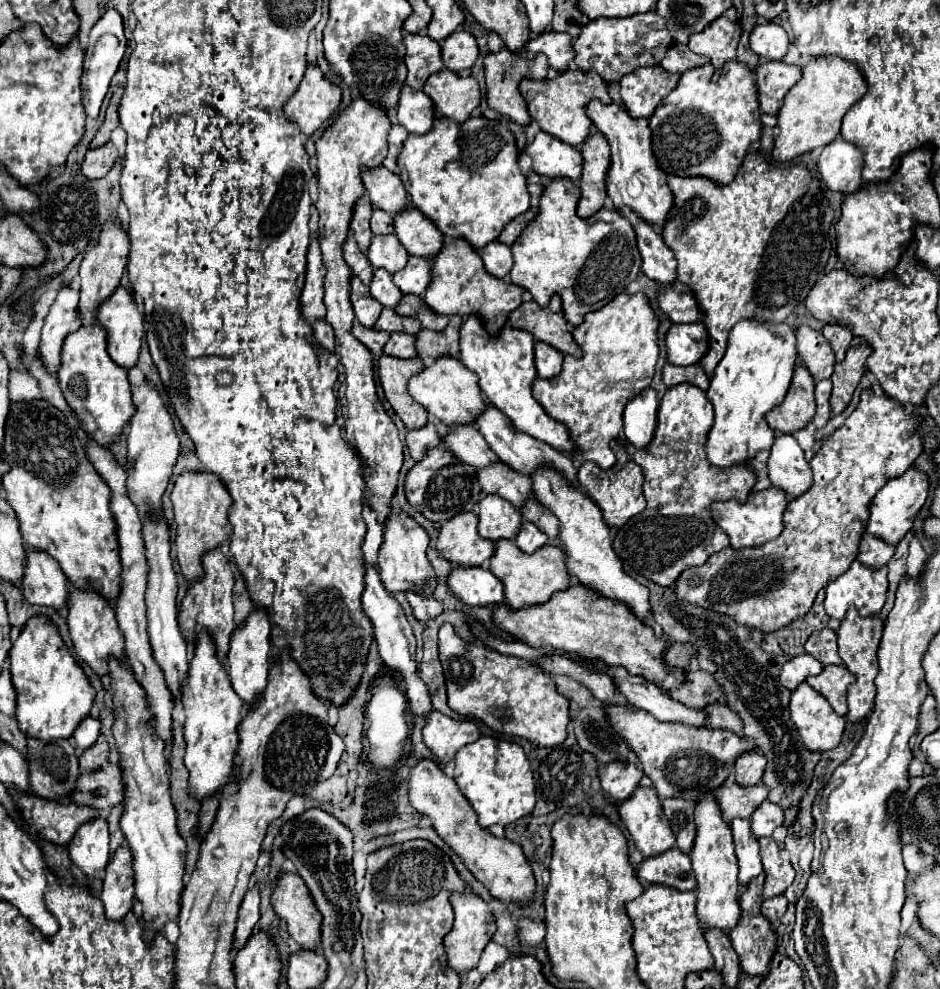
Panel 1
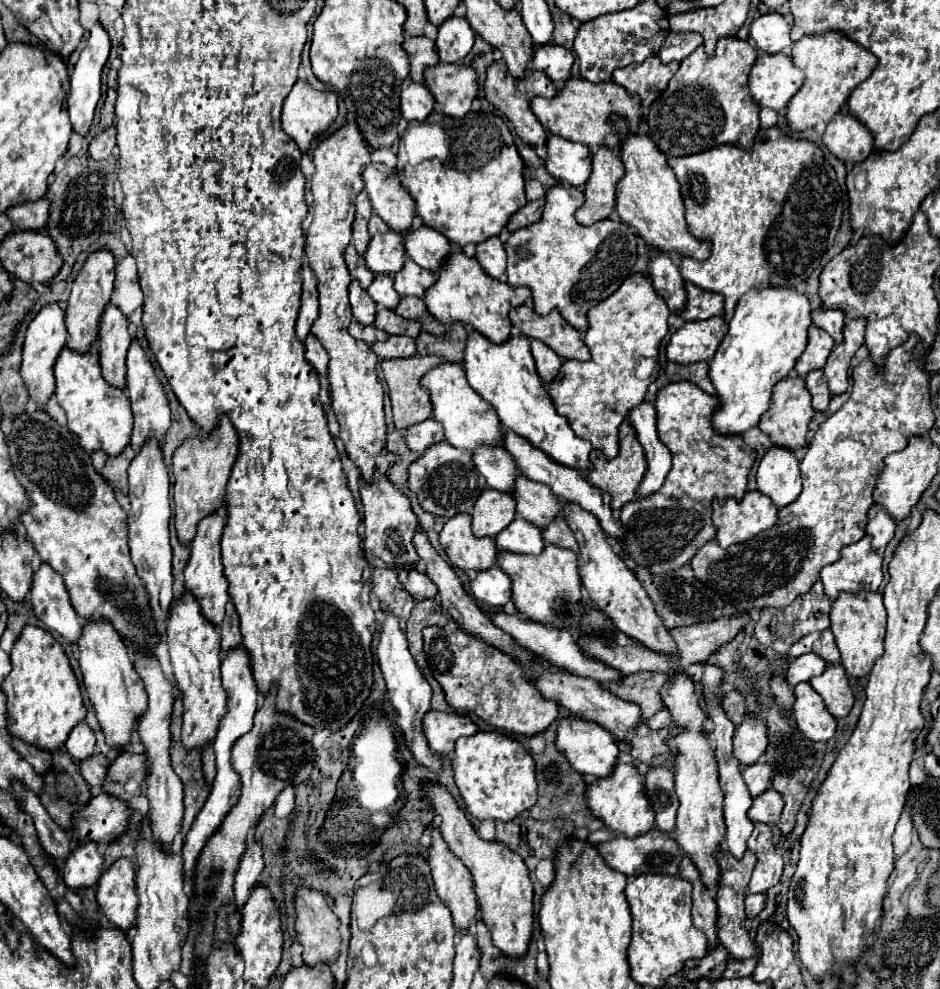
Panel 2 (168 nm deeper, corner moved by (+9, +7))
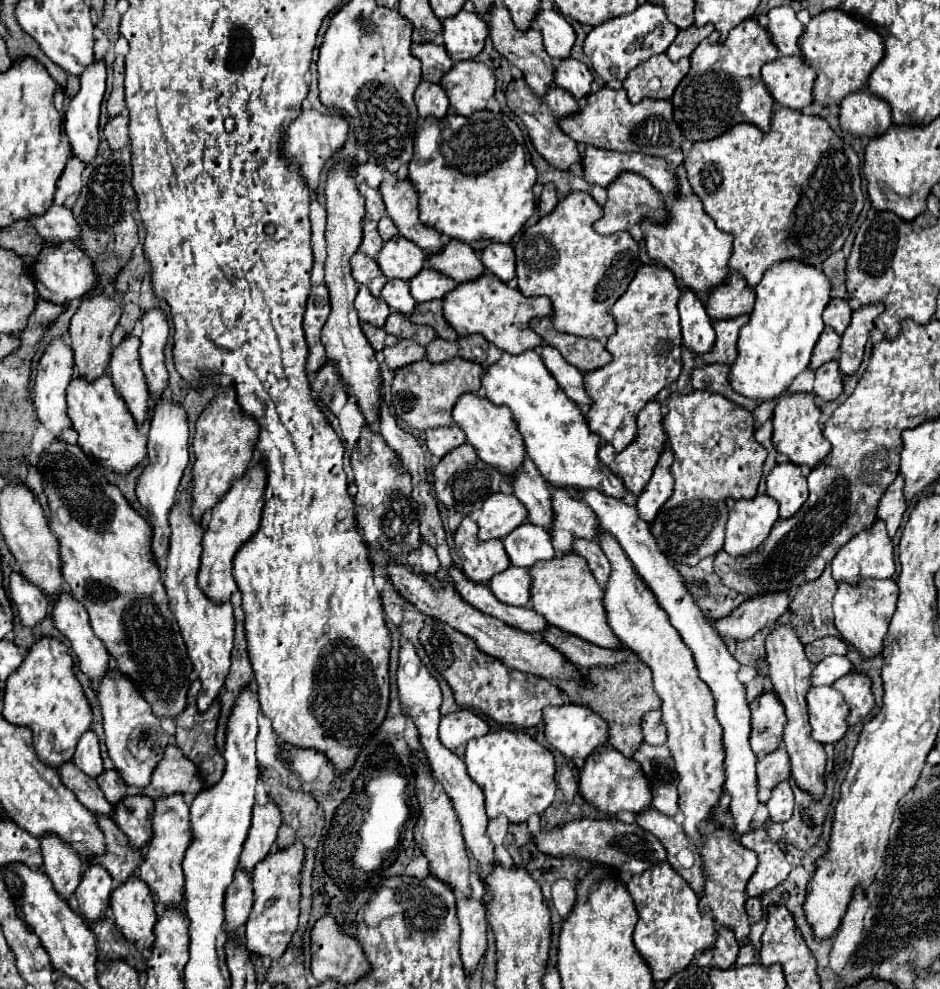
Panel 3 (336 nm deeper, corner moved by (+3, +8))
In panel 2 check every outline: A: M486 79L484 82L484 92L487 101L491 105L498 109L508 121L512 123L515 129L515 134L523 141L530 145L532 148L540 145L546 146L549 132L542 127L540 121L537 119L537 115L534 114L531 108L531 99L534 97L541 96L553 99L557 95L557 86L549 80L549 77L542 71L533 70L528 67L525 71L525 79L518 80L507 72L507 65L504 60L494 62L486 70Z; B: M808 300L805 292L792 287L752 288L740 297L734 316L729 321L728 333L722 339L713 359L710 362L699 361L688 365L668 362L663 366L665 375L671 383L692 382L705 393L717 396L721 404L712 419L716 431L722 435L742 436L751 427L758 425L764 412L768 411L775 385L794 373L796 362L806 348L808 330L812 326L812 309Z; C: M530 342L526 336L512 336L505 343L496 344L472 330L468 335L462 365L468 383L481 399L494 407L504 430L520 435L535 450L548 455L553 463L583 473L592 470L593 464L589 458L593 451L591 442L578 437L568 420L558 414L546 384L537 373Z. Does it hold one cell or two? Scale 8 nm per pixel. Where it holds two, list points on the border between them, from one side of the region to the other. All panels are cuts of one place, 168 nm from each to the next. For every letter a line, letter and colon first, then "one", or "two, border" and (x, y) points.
A: one
B: two, border (709, 362), (708, 376), (717, 395)
C: one

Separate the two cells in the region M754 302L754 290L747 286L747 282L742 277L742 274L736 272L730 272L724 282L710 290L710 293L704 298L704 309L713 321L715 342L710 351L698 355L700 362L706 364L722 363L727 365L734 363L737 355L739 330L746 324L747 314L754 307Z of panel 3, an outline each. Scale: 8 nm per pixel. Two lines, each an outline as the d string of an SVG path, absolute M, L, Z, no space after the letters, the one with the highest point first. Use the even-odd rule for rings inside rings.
M730 272L724 282L704 298L704 309L712 321L747 315L754 307L755 293L742 274Z
M747 315L713 321L715 342L710 351L698 355L698 360L706 364L731 364L737 355L737 340L739 330L746 324Z

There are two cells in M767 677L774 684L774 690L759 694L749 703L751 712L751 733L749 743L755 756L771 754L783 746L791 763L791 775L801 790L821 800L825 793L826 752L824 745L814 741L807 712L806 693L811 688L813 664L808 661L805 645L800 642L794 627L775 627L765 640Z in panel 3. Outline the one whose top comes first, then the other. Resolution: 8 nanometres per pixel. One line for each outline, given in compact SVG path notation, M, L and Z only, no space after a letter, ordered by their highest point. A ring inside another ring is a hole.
M781 625L775 627L765 640L765 659L767 677L774 684L773 692L782 702L787 722L783 729L783 747L785 747L791 763L791 775L801 790L813 794L814 799L821 800L825 793L826 752L824 745L814 741L811 734L809 714L807 712L806 693L811 688L811 673L813 664L808 661L805 645L800 642L794 627Z
M773 691L759 694L749 703L751 733L749 743L755 756L771 754L783 745L787 718L782 702Z

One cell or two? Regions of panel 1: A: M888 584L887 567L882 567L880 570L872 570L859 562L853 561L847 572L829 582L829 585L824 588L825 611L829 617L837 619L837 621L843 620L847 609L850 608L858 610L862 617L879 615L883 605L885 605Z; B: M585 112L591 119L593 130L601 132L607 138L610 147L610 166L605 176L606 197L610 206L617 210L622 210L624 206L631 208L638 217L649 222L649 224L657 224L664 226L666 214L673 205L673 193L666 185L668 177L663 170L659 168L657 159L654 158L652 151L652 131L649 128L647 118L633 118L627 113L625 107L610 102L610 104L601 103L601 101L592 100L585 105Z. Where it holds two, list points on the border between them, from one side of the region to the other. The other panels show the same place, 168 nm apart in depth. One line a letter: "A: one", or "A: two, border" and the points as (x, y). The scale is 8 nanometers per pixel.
A: one
B: one

